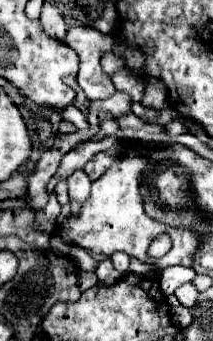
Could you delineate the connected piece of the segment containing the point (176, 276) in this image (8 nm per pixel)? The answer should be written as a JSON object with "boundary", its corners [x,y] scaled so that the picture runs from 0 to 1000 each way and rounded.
{"boundary":[[[784,783],[746,812],[756,859],[775,853],[775,865],[803,865],[831,842],[850,842],[859,830],[887,830],[906,812],[915,812],[915,795],[897,783]]]}

